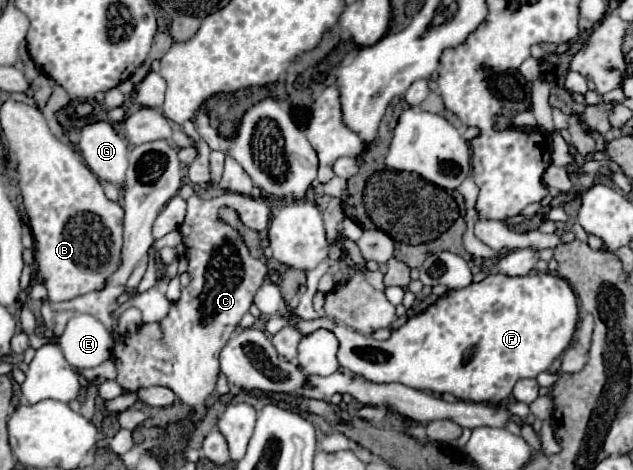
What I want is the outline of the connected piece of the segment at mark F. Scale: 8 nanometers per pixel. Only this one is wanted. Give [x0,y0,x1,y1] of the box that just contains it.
[292,273,578,403]

